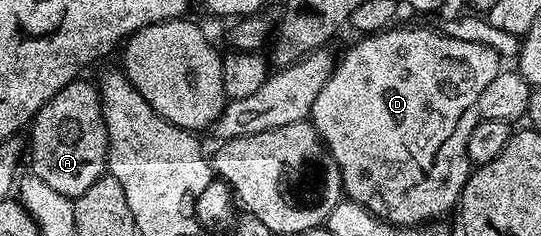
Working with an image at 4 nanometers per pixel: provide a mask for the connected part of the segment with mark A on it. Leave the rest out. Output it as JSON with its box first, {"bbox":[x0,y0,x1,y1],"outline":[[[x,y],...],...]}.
{"bbox":[30,77,108,200],"outline":[[[84,77],[73,79],[66,89],[58,89],[50,101],[37,113],[30,124],[31,174],[36,175],[54,193],[62,193],[67,199],[75,200],[94,181],[106,173],[108,165],[108,130],[100,104],[100,89],[95,82],[87,83]]]}

